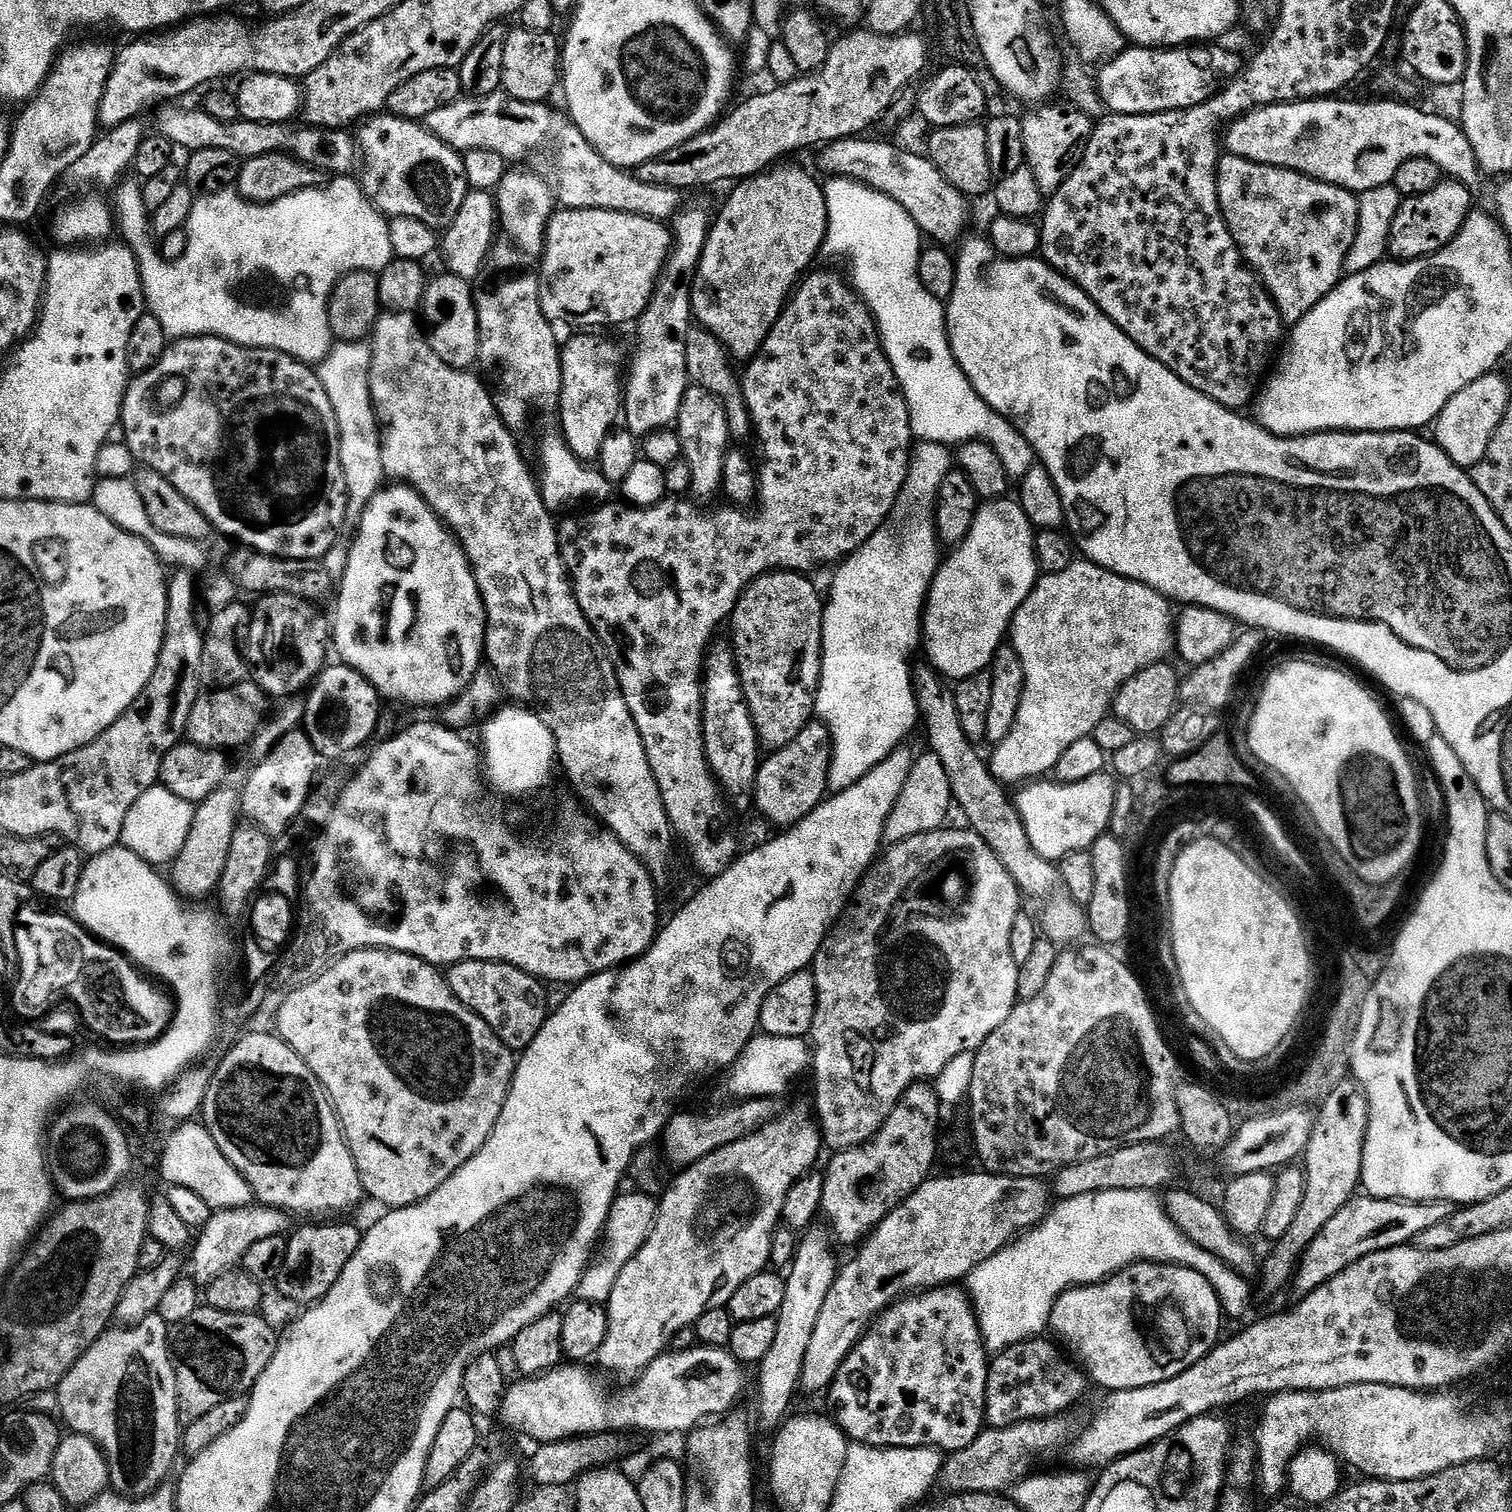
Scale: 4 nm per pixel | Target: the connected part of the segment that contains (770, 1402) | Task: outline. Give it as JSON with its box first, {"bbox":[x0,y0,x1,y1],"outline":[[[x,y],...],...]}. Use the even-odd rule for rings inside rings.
{"bbox":[758,1231,836,1426],"outline":[[[805,1231],[797,1243],[796,1255],[784,1282],[782,1306],[775,1315],[774,1346],[770,1346],[770,1354],[766,1354],[766,1358],[758,1365],[760,1416],[773,1426],[779,1425],[789,1415],[788,1407],[792,1404],[792,1395],[797,1395],[798,1392],[806,1346],[810,1344],[818,1314],[822,1314],[822,1302],[826,1302],[826,1294],[830,1294],[830,1286],[834,1286],[836,1281],[836,1256],[828,1249],[827,1238],[816,1231]]]}

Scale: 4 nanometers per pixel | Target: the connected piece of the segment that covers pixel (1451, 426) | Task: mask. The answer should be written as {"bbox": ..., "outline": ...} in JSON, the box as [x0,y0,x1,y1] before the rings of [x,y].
{"bbox":[1434,374,1510,470],"outline":[[[1489,374],[1484,379],[1475,380],[1473,384],[1465,387],[1465,390],[1472,394],[1472,400],[1476,400],[1476,402],[1472,402],[1472,408],[1468,408],[1466,412],[1460,412],[1454,408],[1454,402],[1446,402],[1446,406],[1434,421],[1437,446],[1448,455],[1450,463],[1457,464],[1458,467],[1465,468],[1465,470],[1475,468],[1488,453],[1488,443],[1492,440],[1492,436],[1504,416],[1506,406],[1510,402],[1507,386],[1502,381],[1495,380],[1494,377],[1495,375]]]}

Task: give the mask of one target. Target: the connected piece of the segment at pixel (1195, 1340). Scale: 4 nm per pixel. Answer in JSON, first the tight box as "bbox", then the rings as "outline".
{"bbox":[1050,1262,1221,1392],"outline":[[[1137,1262],[1098,1284],[1069,1288],[1062,1293],[1052,1303],[1050,1328],[1056,1331],[1055,1339],[1067,1349],[1091,1383],[1093,1380],[1101,1384],[1108,1392],[1125,1392],[1166,1382],[1198,1363],[1221,1339],[1220,1316],[1220,1300],[1202,1274],[1178,1264]]]}

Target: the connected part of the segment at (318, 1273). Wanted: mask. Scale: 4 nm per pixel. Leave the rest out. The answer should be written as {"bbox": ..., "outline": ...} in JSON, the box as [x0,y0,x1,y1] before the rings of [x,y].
{"bbox":[274,1224,362,1306],"outline":[[[308,1224],[293,1231],[287,1237],[288,1245],[284,1255],[284,1264],[276,1275],[274,1287],[288,1300],[297,1300],[303,1306],[318,1302],[338,1282],[346,1262],[354,1258],[362,1239],[361,1229],[352,1224],[328,1226],[326,1224]]]}

